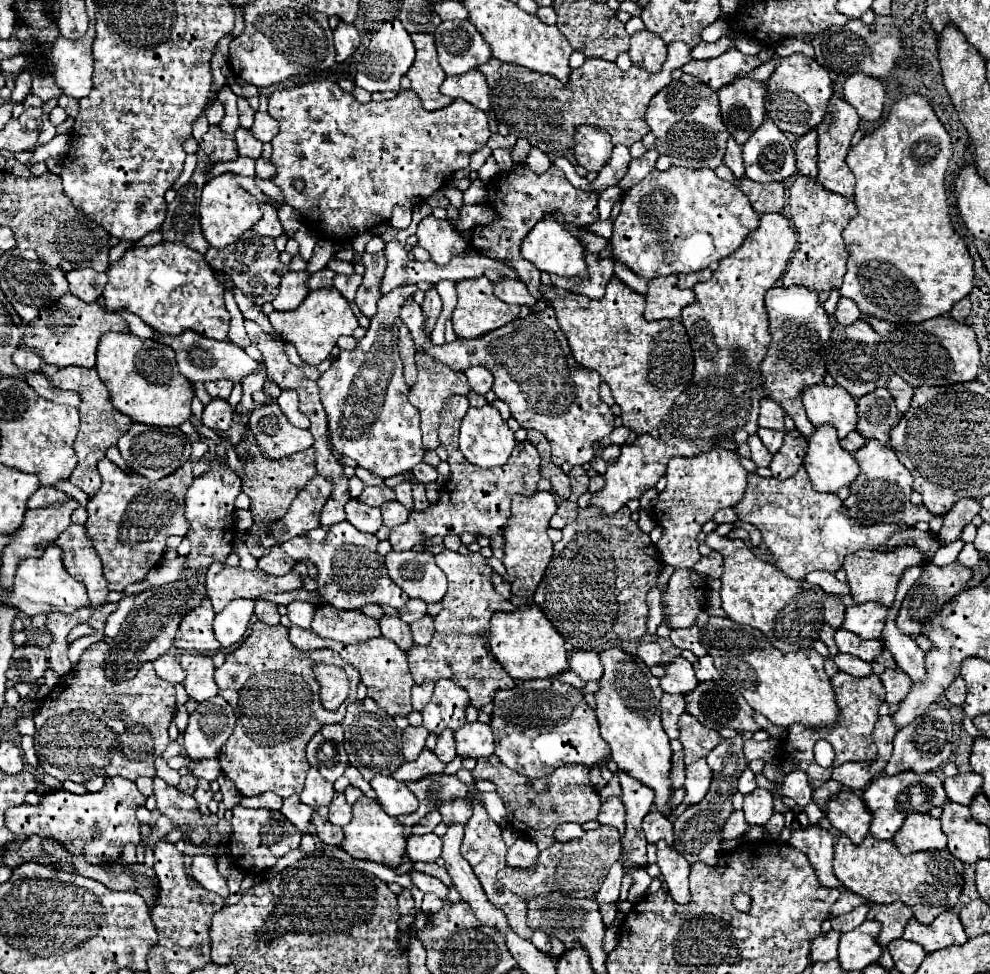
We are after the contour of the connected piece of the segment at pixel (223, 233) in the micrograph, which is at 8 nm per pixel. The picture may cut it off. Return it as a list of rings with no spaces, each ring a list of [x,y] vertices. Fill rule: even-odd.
[[[223,173],[207,181],[201,193],[199,213],[201,213],[203,235],[209,241],[209,245],[215,249],[227,247],[229,243],[237,241],[237,237],[241,237],[247,229],[251,229],[261,219],[261,209],[257,199],[239,185],[235,173]]]

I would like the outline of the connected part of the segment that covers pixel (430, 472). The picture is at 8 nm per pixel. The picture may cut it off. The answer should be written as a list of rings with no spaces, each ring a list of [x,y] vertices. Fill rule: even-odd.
[[[423,461],[413,469],[413,475],[415,475],[415,479],[421,481],[421,483],[433,483],[433,481],[437,479],[435,467],[431,467],[429,463],[423,463]]]

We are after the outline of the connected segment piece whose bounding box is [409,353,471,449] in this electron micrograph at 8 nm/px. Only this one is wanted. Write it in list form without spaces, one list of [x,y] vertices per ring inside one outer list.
[[[417,353],[415,361],[417,361],[419,377],[417,377],[417,383],[409,391],[409,401],[421,413],[421,431],[423,431],[423,445],[425,445],[425,449],[437,449],[439,447],[439,439],[437,439],[439,411],[443,407],[443,401],[447,397],[451,397],[451,395],[467,395],[471,389],[469,389],[469,383],[465,381],[465,373],[463,371],[453,371],[447,365],[435,361],[433,357],[423,355],[423,353]]]

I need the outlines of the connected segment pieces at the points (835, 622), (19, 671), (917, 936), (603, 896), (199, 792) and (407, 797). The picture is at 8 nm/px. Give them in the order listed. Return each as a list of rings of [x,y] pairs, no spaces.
[[[827,593],[823,605],[825,605],[825,621],[833,629],[839,629],[841,627],[841,621],[845,619],[845,605],[843,605],[841,597],[839,595],[833,595],[833,593]]]
[[[23,645],[17,647],[13,653],[11,667],[7,671],[7,679],[13,683],[27,683],[33,685],[37,679],[43,677],[47,669],[47,651],[37,645]]]
[[[953,911],[941,913],[931,925],[921,925],[917,919],[911,919],[905,927],[903,937],[919,943],[927,953],[933,953],[949,945],[961,945],[967,941],[961,919]]]
[[[617,861],[613,863],[613,867],[609,869],[601,889],[597,891],[597,903],[617,903],[619,901],[619,889],[621,889],[621,881],[623,881],[625,869],[623,865]]]
[[[197,779],[197,781],[199,781],[199,783],[197,783],[197,789],[195,789],[193,797],[195,797],[195,801],[199,803],[199,809],[201,809],[201,813],[203,813],[203,815],[209,815],[207,803],[213,799],[213,791],[209,789],[209,783],[207,783],[205,779]]]
[[[391,775],[373,777],[371,787],[375,789],[377,801],[383,807],[383,811],[391,817],[413,813],[419,805],[417,797],[407,789],[407,785],[401,781],[395,781]]]

